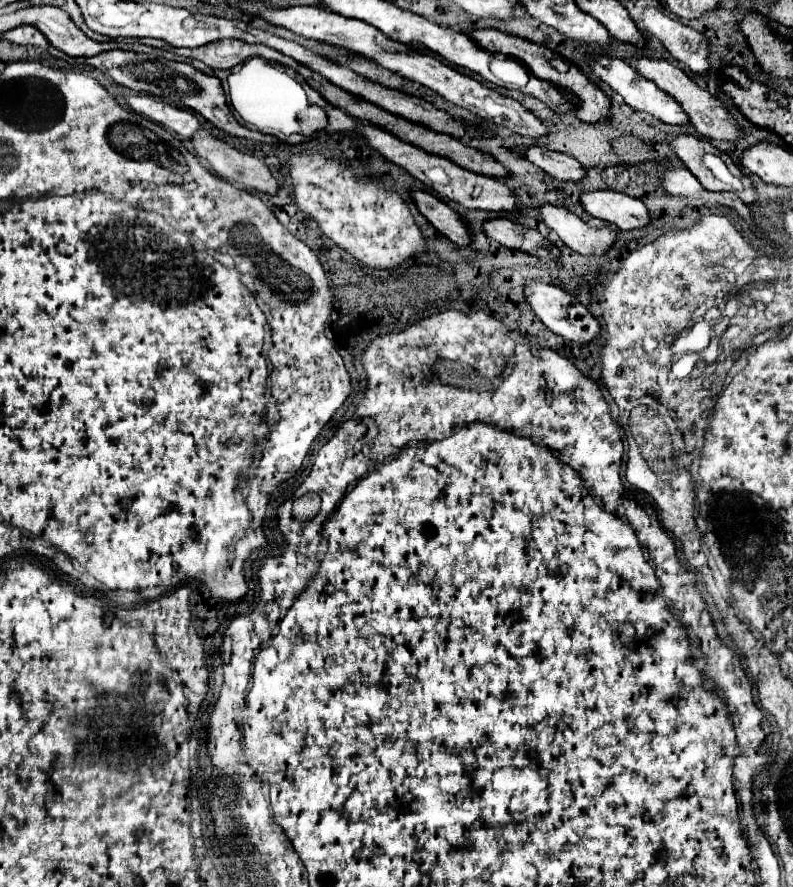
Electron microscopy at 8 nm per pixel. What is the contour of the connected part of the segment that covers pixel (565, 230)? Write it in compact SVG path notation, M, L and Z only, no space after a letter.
M543 203L541 207L537 207L537 213L539 219L549 229L553 229L569 249L581 255L591 255L591 253L603 255L617 239L617 227L609 225L609 227L593 229L587 223L583 223L577 215L573 215L571 211L559 205Z

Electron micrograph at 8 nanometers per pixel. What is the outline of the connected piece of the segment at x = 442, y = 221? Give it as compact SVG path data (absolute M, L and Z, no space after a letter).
M411 191L411 199L415 201L415 207L419 209L421 215L427 217L427 221L439 229L441 235L445 235L447 239L451 239L457 245L467 245L469 243L469 235L467 229L461 221L461 217L441 199L437 199L431 193L425 191Z

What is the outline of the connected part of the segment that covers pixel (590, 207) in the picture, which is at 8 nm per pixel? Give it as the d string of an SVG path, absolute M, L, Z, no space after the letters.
M611 189L583 191L579 201L589 215L613 223L621 231L637 229L649 223L649 213L641 199L629 197L625 193L617 193Z

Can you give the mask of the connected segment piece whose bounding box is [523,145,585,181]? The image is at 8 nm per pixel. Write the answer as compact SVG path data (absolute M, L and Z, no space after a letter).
M539 145L527 147L523 151L523 157L529 163L547 171L549 175L553 175L557 179L563 179L563 181L579 181L585 175L585 169L573 157L551 151L547 147L539 147Z

